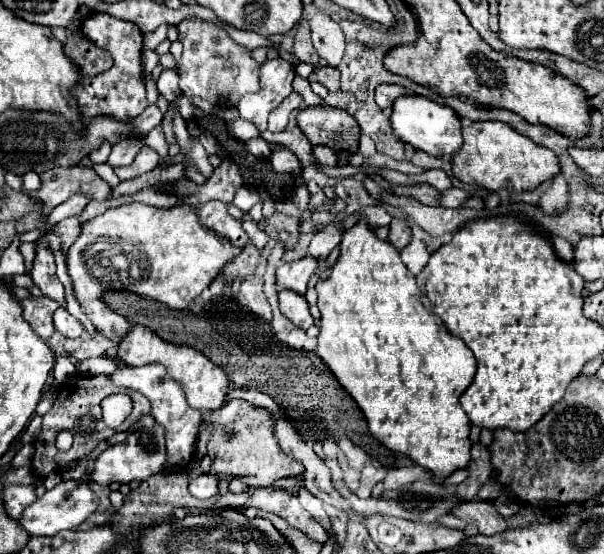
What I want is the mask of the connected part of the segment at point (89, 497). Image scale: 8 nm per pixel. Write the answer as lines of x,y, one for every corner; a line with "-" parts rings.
61,481
53,489
45,491
43,497
39,497
33,505
29,505
19,519
21,529
25,529
31,537
45,537
45,535
55,535
63,529
75,529
79,527
91,513
95,513
99,505
99,497
89,489
87,481

